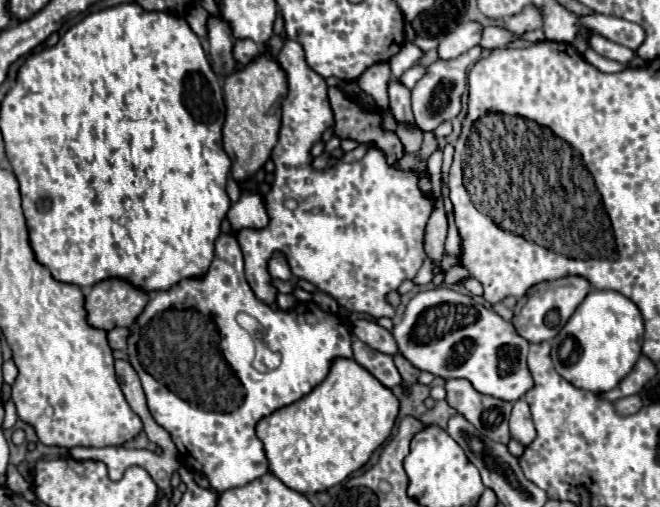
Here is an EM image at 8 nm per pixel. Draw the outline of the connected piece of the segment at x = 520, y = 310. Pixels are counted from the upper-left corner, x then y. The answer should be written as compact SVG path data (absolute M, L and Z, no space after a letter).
M564 276L558 280L538 282L534 284L526 298L520 298L514 306L514 318L512 324L520 336L524 336L528 342L544 342L552 340L560 328L568 322L568 318L574 314L578 304L586 298L586 294L592 290L590 282L582 276Z

